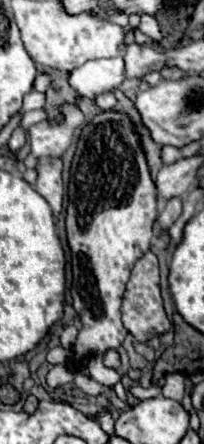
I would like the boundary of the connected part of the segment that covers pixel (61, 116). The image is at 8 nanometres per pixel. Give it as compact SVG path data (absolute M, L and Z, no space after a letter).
M64 102L48 120L30 126L30 154L24 158L26 168L36 168L40 158L62 158L72 144L74 130L84 126L84 122L86 120L78 104Z

